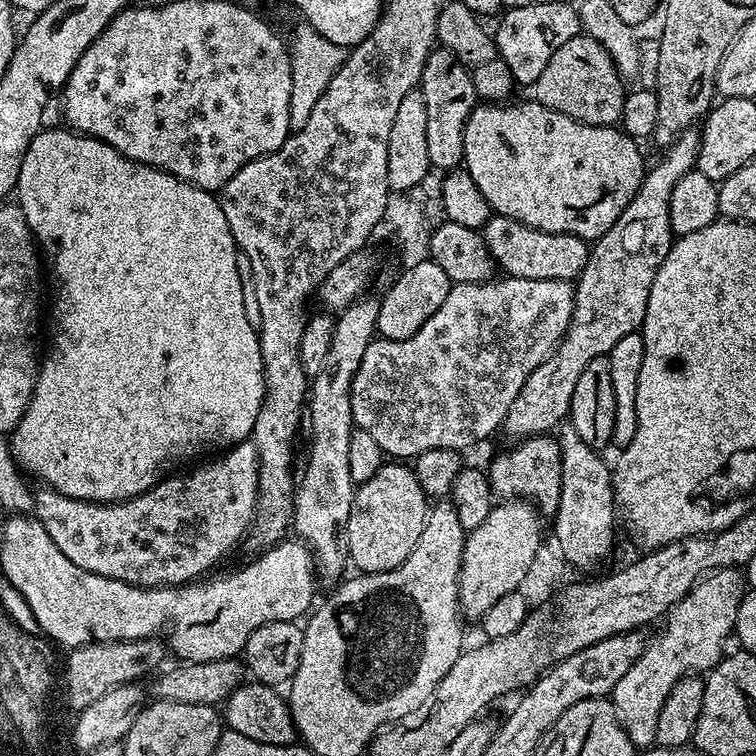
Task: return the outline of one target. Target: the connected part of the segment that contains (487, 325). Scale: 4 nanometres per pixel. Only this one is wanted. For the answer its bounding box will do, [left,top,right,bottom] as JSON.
[350,275,576,458]

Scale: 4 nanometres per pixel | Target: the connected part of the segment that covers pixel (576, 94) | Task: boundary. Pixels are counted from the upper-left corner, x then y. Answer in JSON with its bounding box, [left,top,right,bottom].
[534,34,626,126]

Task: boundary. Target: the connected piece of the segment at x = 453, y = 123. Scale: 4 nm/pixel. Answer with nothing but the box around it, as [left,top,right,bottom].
[418,46,478,170]

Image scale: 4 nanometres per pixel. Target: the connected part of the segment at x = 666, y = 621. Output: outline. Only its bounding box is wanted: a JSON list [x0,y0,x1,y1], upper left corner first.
[610,574,740,750]

